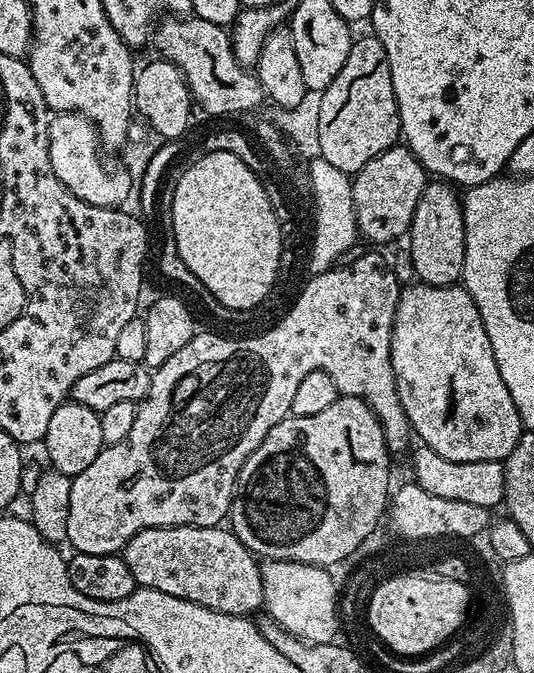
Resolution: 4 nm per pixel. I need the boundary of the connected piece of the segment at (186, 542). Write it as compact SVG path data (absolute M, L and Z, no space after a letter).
M227 527L214 528L144 528L122 549L126 566L134 574L137 585L142 588L162 590L174 598L189 600L215 612L231 616L251 617L260 612L262 605L256 600L240 600L240 547L243 542Z

